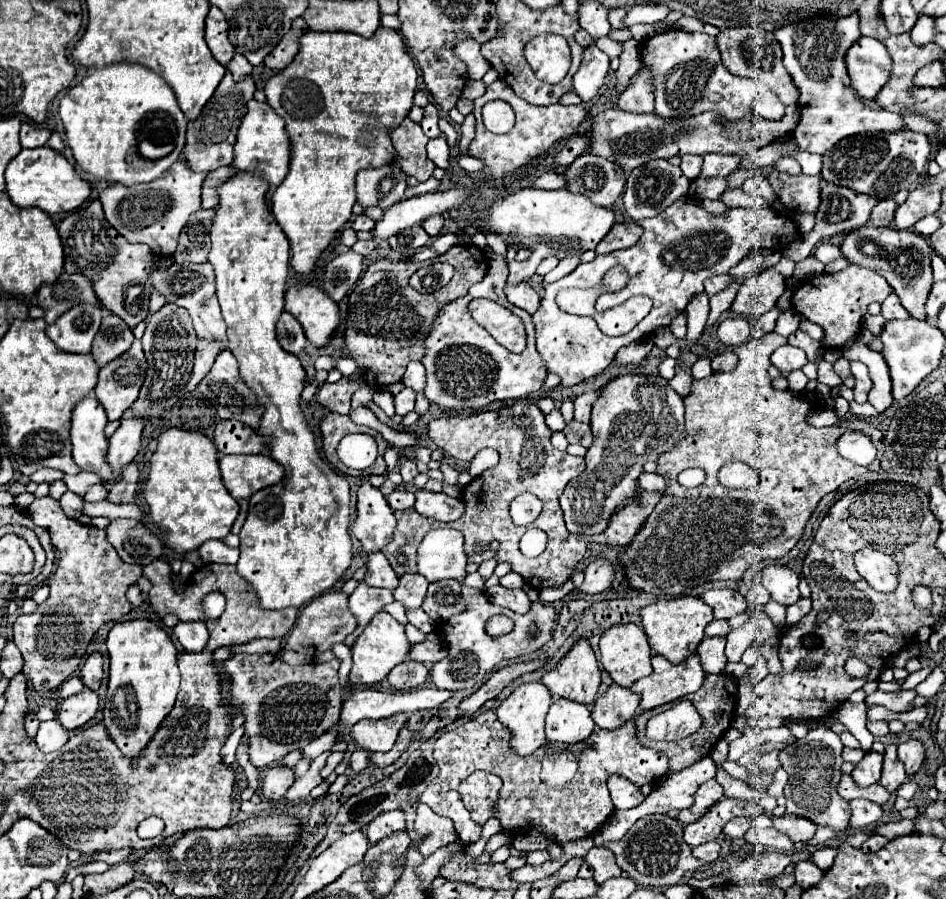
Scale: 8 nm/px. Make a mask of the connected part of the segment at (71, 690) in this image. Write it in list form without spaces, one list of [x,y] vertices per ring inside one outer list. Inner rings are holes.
[[[71,677],[71,679],[67,679],[67,681],[61,685],[59,695],[65,699],[65,697],[71,697],[71,695],[83,691],[83,689],[85,689],[85,683],[81,681],[81,677]]]

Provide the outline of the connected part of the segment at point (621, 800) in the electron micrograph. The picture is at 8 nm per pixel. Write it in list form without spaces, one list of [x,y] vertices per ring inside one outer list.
[[[613,775],[609,779],[609,791],[611,791],[615,809],[631,809],[631,807],[637,807],[643,803],[643,795],[641,795],[639,787],[621,775]]]

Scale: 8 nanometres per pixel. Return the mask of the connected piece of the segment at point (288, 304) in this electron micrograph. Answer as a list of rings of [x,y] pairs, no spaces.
[[[313,285],[289,287],[285,295],[285,311],[301,323],[307,339],[315,347],[327,345],[339,323],[337,303]]]

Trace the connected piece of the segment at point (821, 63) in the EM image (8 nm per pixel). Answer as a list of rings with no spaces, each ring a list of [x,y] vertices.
[[[859,15],[833,21],[833,19],[805,19],[795,25],[785,25],[773,33],[783,49],[783,65],[799,89],[801,119],[793,131],[793,139],[800,149],[823,155],[837,141],[869,131],[899,131],[905,127],[901,115],[889,113],[875,99],[861,99],[849,85],[843,55],[849,43],[861,37]]]

